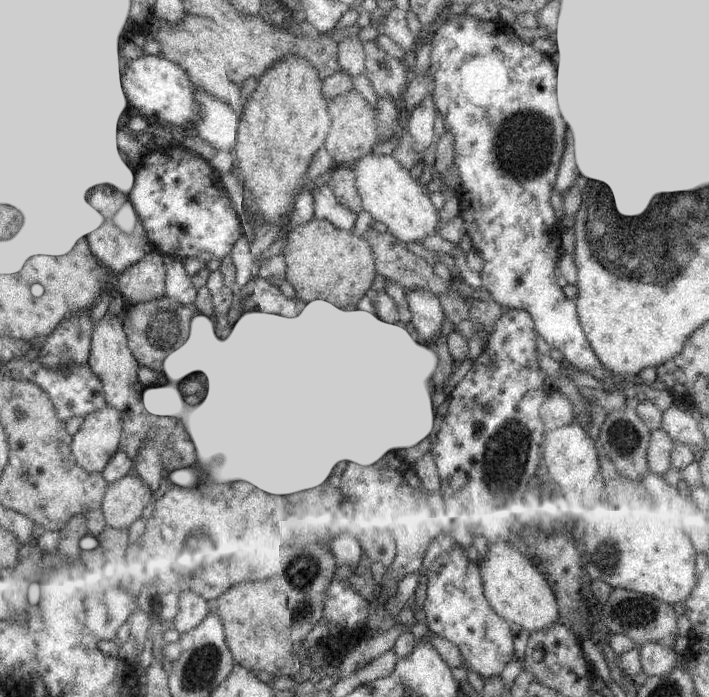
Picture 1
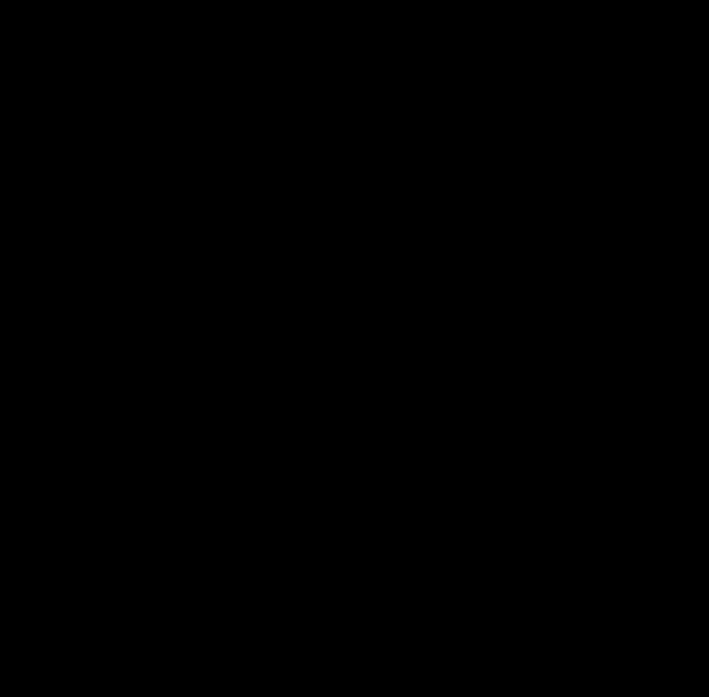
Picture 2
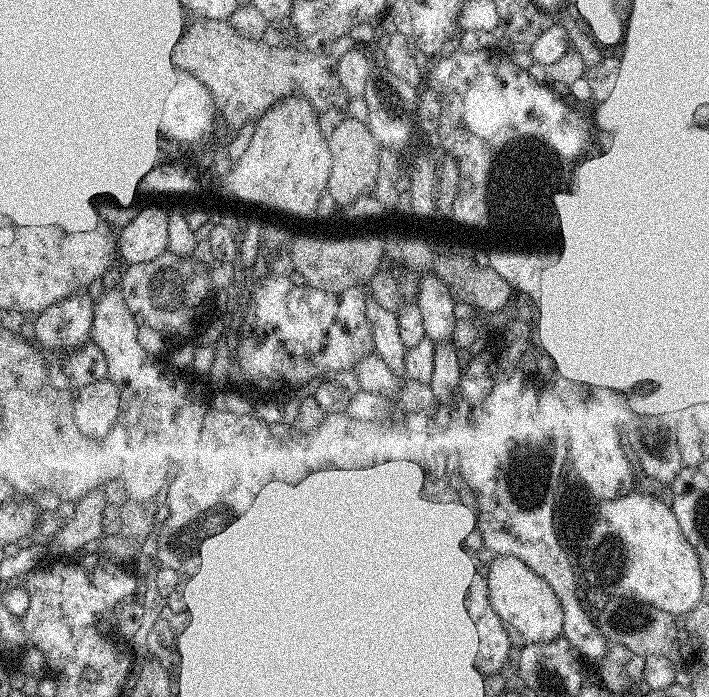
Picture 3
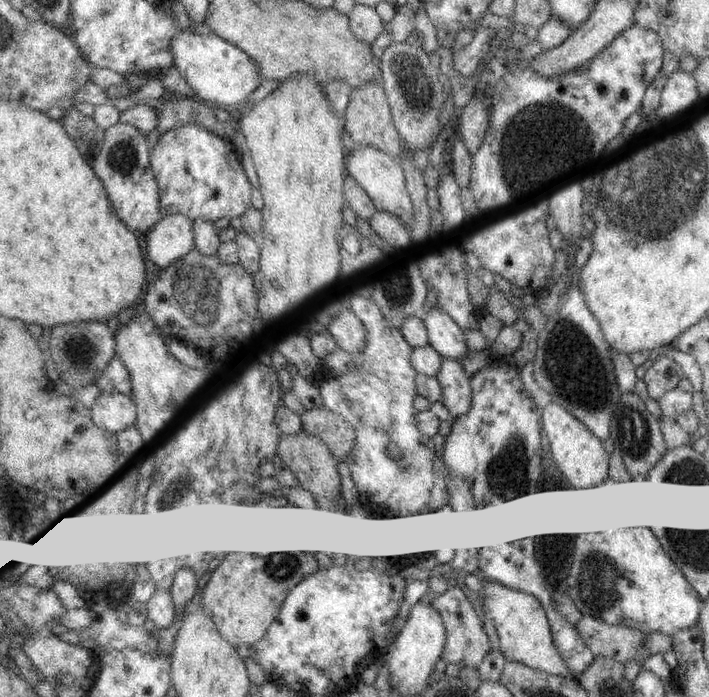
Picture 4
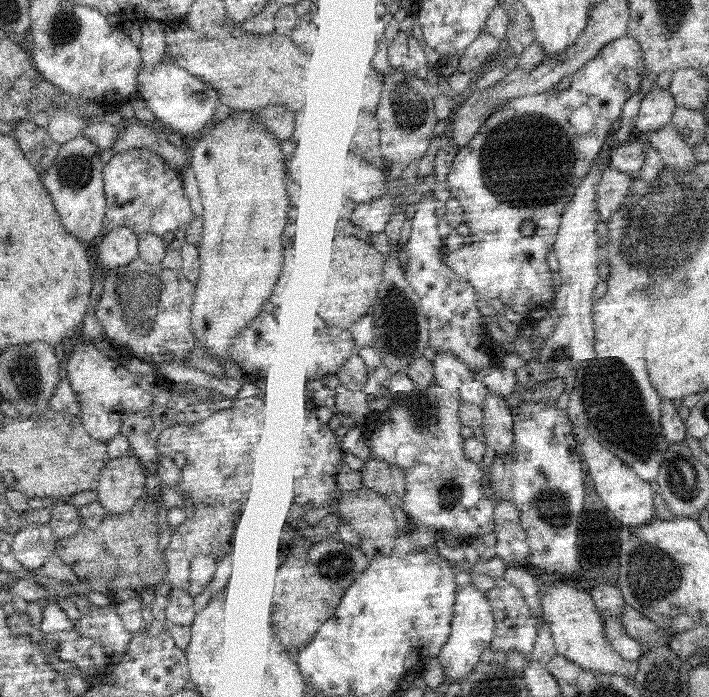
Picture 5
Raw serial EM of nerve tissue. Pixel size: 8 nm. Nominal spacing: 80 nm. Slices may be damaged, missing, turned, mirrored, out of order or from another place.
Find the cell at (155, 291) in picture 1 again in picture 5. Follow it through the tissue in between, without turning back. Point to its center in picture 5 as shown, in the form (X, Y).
(120, 246)

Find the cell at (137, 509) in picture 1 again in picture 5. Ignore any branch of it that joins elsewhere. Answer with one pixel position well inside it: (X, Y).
(123, 479)

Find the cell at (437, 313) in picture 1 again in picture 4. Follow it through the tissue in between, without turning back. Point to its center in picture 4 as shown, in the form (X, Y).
(446, 337)

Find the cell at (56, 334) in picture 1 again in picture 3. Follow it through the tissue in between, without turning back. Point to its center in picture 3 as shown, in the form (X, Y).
(63, 327)

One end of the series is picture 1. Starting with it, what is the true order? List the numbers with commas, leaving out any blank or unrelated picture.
1, 3, 4, 5

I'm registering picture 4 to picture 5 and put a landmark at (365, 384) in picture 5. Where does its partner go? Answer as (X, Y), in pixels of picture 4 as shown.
(354, 334)

